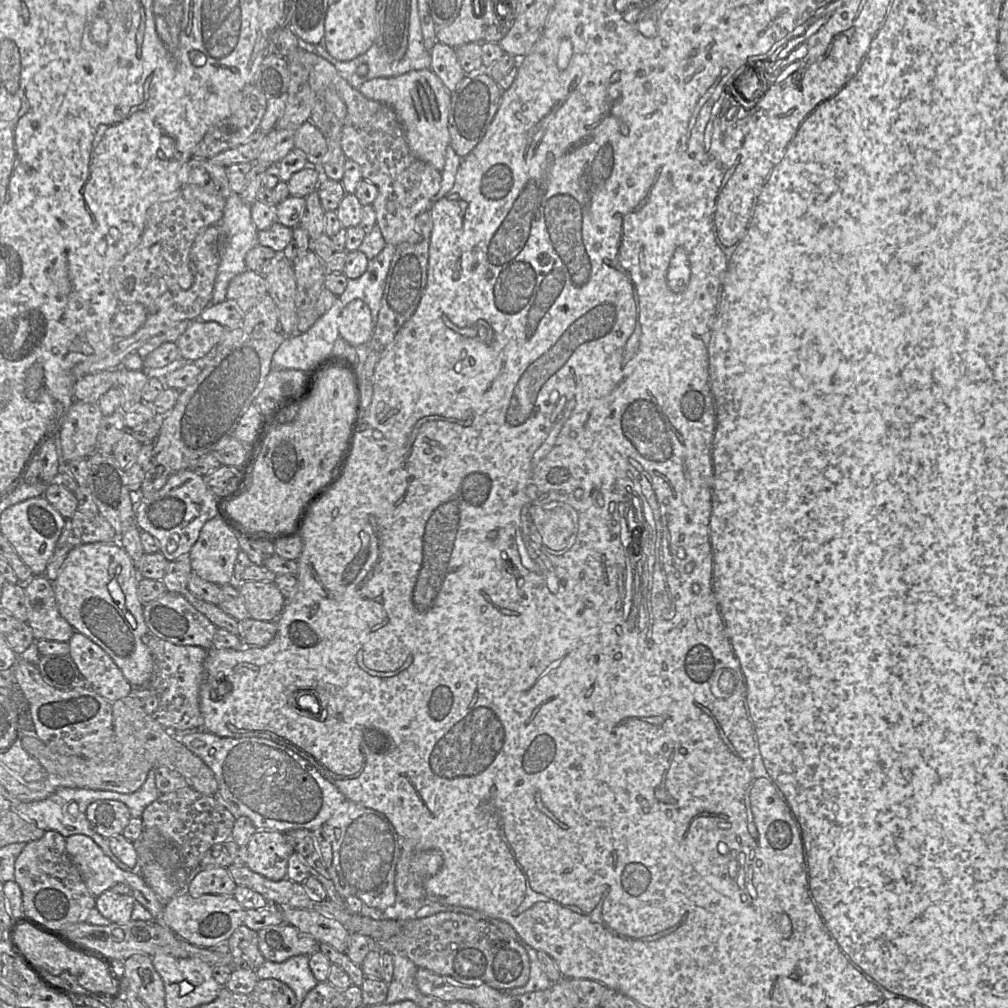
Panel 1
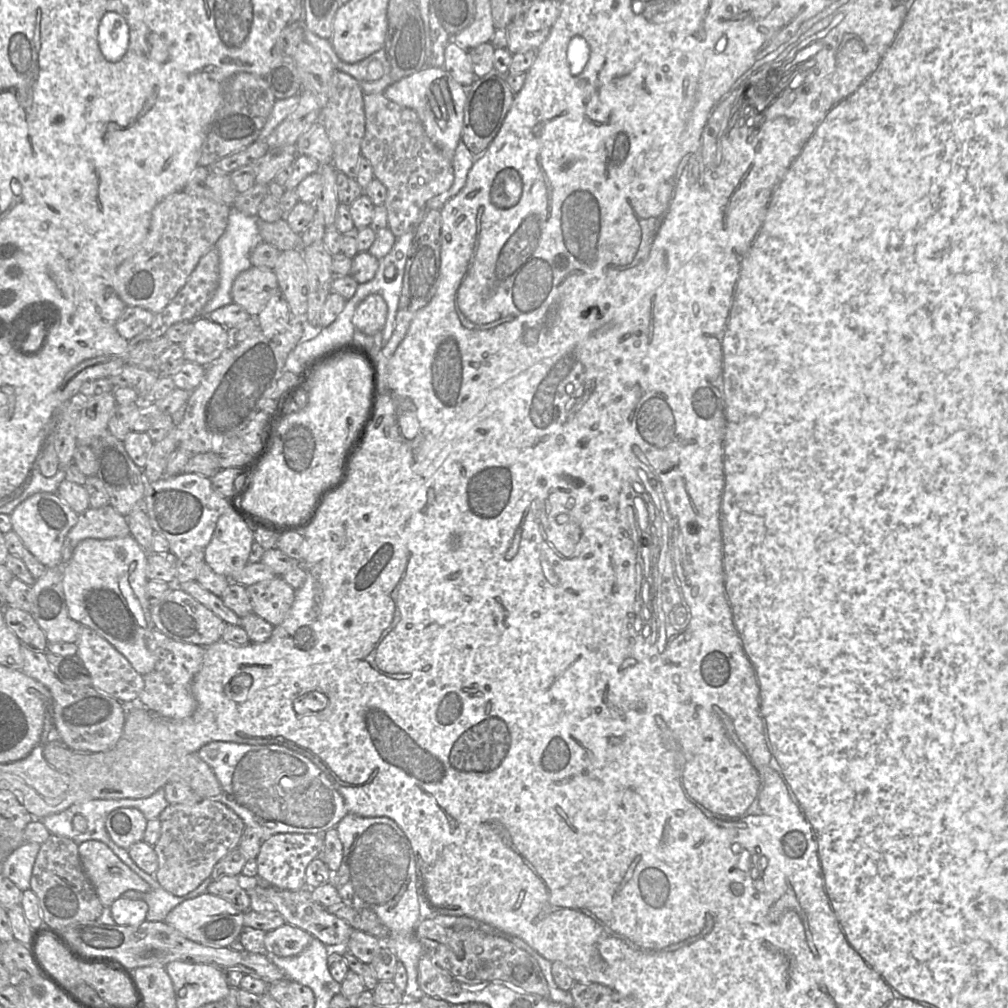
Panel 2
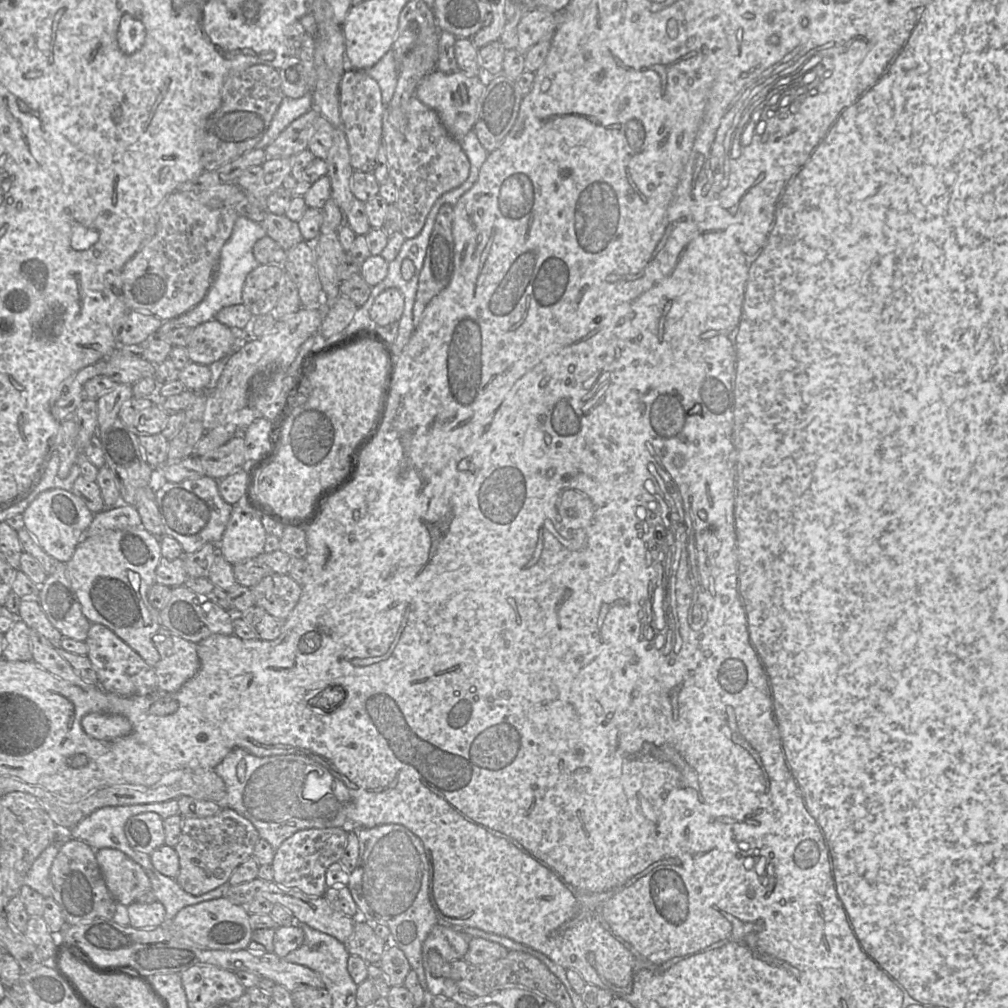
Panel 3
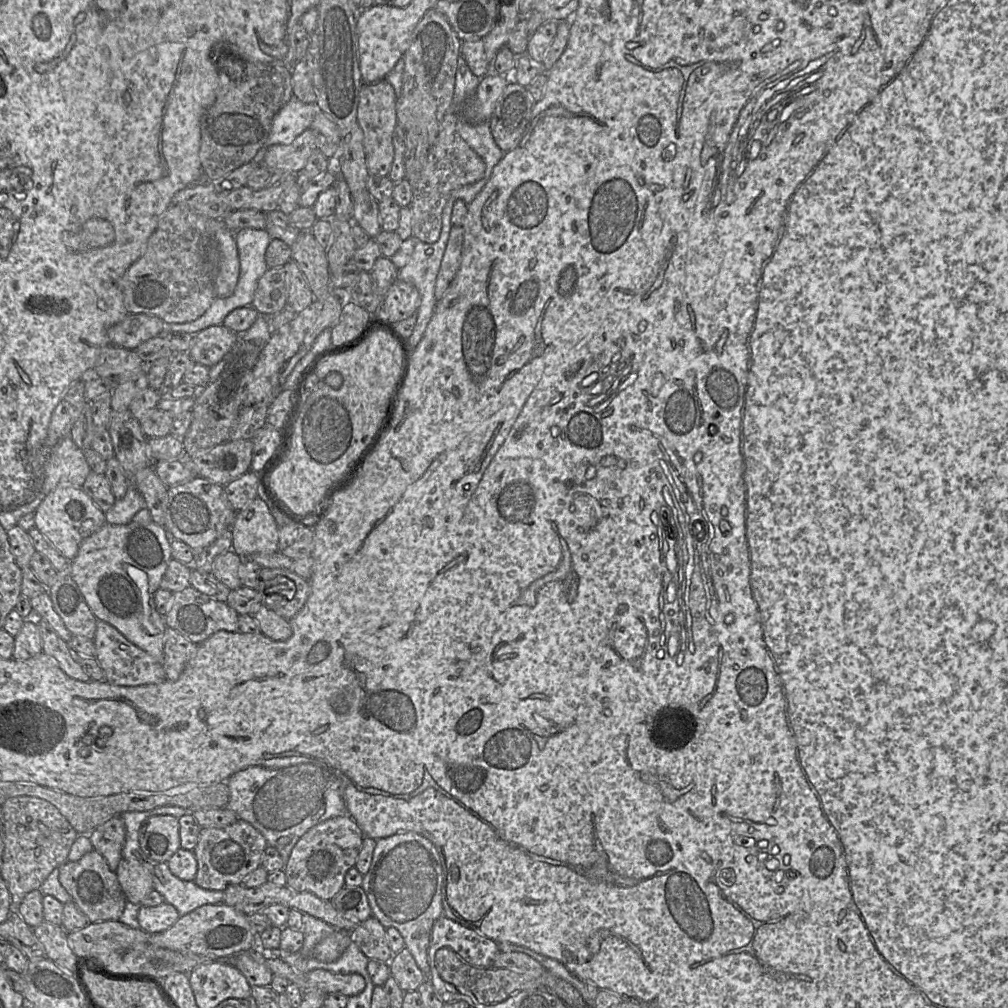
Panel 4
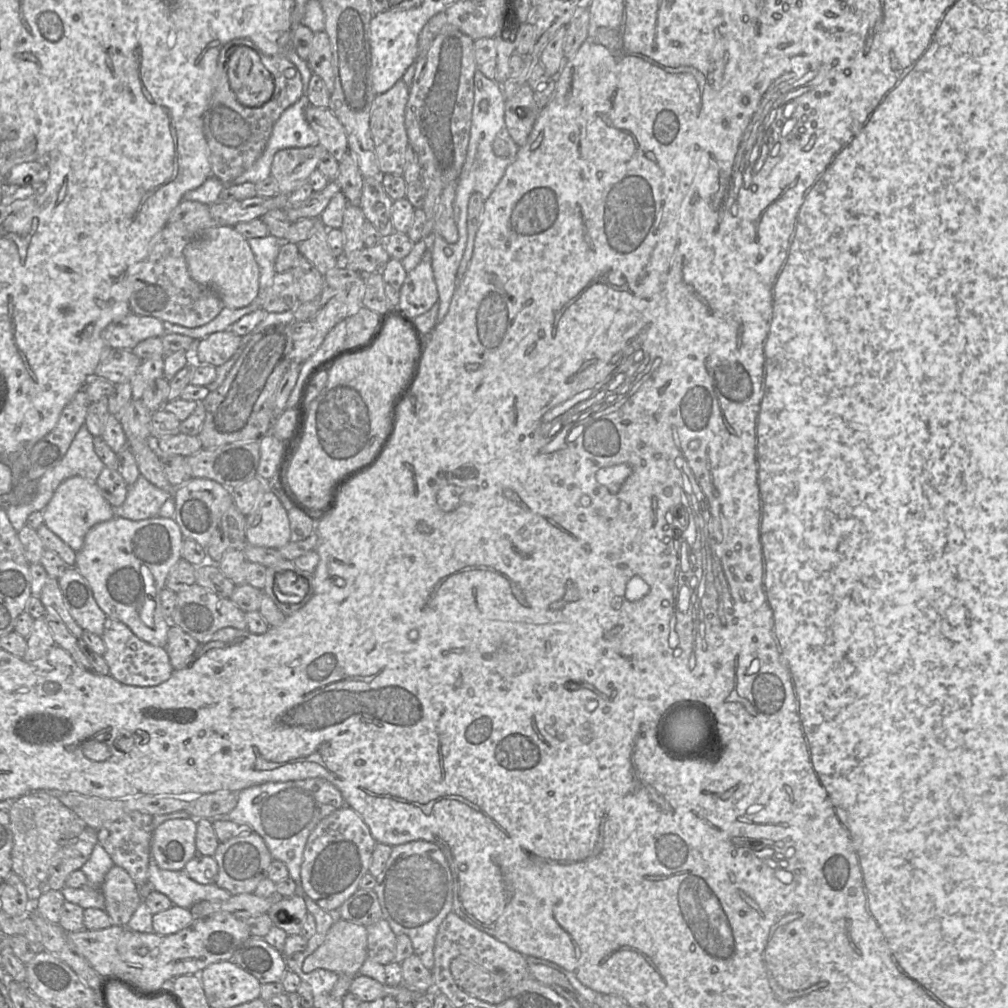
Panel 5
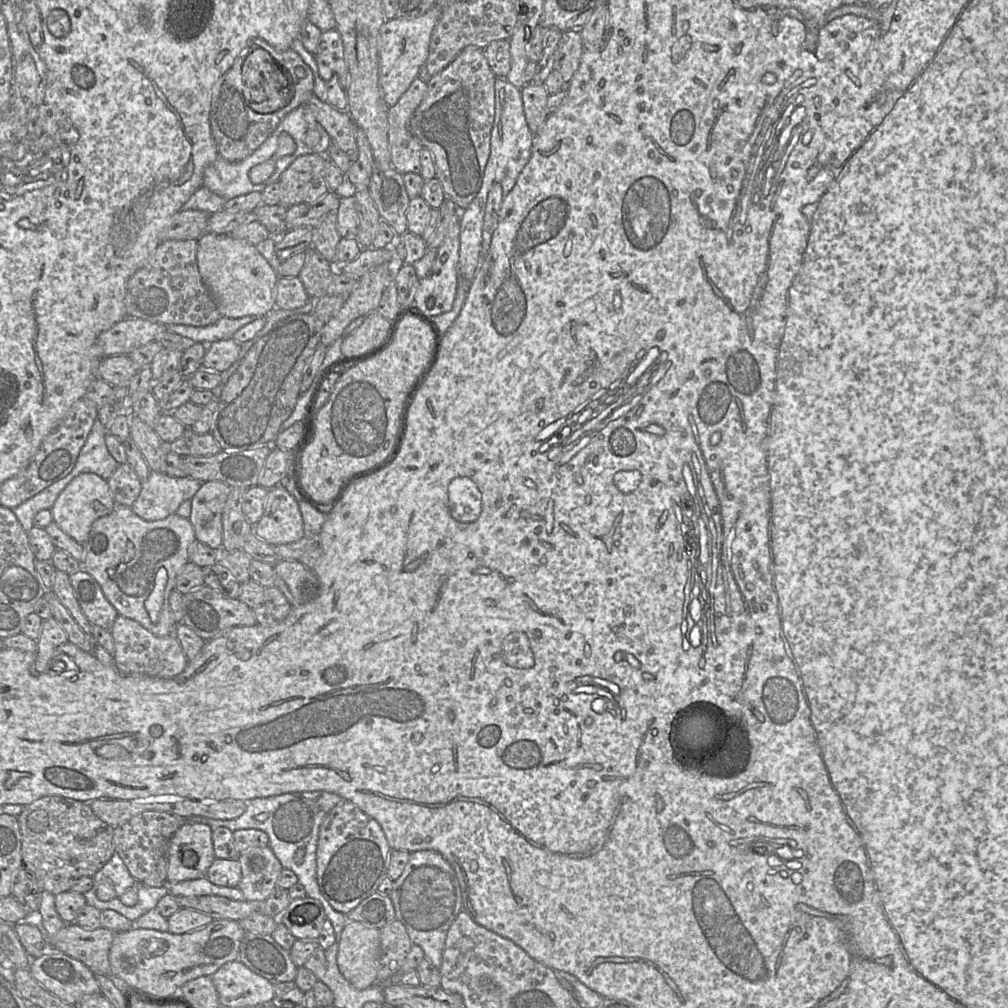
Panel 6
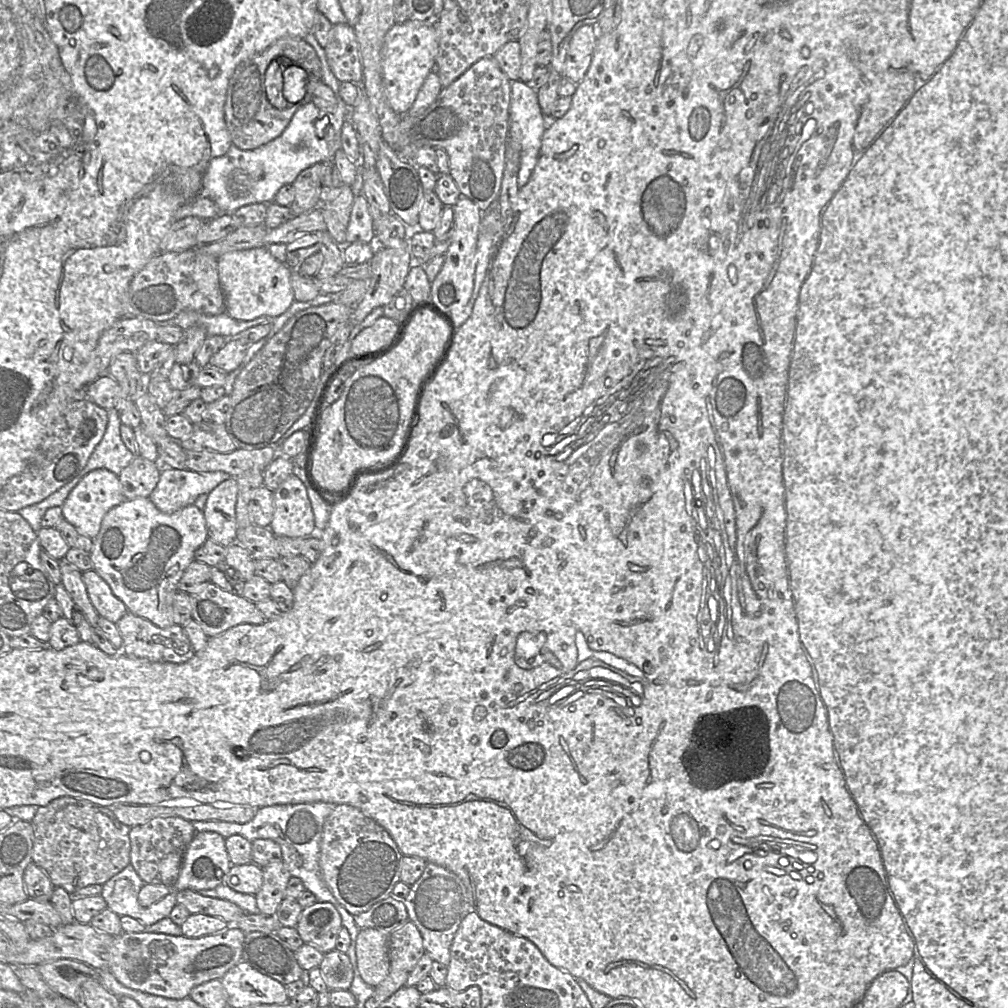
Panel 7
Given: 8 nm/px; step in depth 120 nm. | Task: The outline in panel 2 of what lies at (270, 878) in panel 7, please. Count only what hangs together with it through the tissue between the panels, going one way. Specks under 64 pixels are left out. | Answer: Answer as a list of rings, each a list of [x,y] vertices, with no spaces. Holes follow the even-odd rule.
[[[209,798],[194,804],[169,804],[158,819],[161,833],[153,846],[158,858],[154,877],[175,896],[184,896],[209,879],[216,863],[238,847],[246,827],[231,808]]]

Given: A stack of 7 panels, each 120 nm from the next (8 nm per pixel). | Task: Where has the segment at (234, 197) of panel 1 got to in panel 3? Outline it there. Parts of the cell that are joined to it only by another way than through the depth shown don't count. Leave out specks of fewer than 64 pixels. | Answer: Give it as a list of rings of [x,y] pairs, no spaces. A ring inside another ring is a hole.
[[[244,216],[237,217],[232,234],[220,251],[217,271],[207,295],[200,304],[187,313],[168,320],[173,323],[174,329],[178,327],[193,329],[202,323],[214,320],[221,309],[242,304],[242,290],[245,279],[251,271],[260,265],[253,254],[253,247],[258,240],[265,236],[267,236],[266,231],[260,223]]]

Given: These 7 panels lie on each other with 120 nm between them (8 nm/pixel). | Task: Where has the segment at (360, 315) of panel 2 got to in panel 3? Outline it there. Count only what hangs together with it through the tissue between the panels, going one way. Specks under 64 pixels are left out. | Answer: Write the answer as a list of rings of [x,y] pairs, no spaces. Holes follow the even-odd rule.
[[[388,288],[375,298],[369,310],[369,316],[374,324],[386,326],[398,322],[403,310],[404,297],[400,290]]]

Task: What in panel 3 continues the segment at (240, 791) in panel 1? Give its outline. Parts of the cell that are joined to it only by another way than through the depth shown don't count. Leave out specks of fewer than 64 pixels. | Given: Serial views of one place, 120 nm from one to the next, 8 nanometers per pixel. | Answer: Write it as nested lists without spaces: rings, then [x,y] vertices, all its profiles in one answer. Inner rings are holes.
[[[234,749],[214,768],[226,786],[223,805],[249,820],[276,851],[295,832],[310,828],[342,827],[347,833],[355,826],[347,825],[345,814],[345,790],[333,774],[319,761],[305,755],[280,754],[257,756],[244,749]]]

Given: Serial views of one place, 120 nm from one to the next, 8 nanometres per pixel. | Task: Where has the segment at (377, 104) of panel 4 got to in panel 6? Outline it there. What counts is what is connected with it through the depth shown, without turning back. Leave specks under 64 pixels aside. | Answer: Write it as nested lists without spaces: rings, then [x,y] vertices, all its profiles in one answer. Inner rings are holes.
[[[418,77],[411,83],[398,102],[388,108],[391,165],[402,174],[421,173],[423,147],[412,137],[408,122],[427,93],[427,82]]]

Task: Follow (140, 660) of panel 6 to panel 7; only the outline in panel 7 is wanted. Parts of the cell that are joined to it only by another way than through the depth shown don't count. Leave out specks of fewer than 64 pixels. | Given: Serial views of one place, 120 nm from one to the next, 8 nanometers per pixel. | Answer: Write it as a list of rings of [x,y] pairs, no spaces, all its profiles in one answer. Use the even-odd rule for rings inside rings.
[[[130,612],[119,619],[116,626],[123,641],[121,652],[128,656],[144,658],[152,662],[180,664],[187,662],[195,653],[183,626],[173,624],[167,628],[160,628],[149,620]]]

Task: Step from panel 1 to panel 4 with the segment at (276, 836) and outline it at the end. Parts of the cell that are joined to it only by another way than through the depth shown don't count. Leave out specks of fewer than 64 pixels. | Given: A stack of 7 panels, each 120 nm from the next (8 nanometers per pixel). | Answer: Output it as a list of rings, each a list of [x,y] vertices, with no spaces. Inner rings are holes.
[[[349,814],[310,828],[298,840],[284,865],[286,886],[297,892],[309,892],[322,900],[330,901],[345,886],[345,875],[355,867],[363,839],[362,830]]]

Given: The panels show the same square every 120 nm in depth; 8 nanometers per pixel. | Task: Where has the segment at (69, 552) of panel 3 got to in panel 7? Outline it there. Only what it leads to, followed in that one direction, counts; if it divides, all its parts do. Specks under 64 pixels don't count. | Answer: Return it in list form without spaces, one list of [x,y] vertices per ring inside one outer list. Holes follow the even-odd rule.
[[[96,469],[86,474],[71,490],[61,506],[62,516],[79,534],[94,539],[104,515],[124,500],[118,476],[107,469]]]

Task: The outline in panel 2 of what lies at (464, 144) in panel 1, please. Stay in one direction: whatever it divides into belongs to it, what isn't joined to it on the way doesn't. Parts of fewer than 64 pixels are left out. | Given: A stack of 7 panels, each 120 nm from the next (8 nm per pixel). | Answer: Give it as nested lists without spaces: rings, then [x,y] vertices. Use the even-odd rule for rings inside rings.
[[[492,71],[483,77],[477,77],[465,87],[466,100],[463,109],[461,141],[471,154],[481,156],[497,136],[509,112],[515,93],[510,88],[506,75]]]

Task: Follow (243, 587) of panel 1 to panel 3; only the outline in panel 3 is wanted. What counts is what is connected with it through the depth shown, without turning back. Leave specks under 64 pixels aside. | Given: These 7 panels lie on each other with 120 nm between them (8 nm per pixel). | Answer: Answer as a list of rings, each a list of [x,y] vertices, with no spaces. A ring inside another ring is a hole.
[[[270,572],[250,589],[255,605],[279,621],[287,619],[302,593],[302,586],[288,574],[275,572]]]

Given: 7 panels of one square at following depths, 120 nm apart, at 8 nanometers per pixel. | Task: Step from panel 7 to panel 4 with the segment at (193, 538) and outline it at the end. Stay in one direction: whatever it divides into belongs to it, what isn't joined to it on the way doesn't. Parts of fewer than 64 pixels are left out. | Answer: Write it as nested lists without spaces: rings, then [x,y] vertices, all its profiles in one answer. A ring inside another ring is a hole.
[[[153,521],[105,523],[81,542],[76,557],[70,562],[72,578],[96,619],[115,627],[161,665],[167,626],[156,610],[154,595],[172,559],[170,541],[166,529]]]

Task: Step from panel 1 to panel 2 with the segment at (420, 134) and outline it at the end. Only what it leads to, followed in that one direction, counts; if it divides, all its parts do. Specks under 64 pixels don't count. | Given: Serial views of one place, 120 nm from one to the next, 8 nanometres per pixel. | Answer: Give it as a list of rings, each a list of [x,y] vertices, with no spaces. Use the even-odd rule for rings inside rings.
[[[426,67],[423,70],[392,83],[383,92],[389,100],[414,110],[431,141],[442,154],[452,160],[461,140],[465,87],[456,82],[443,67]]]

